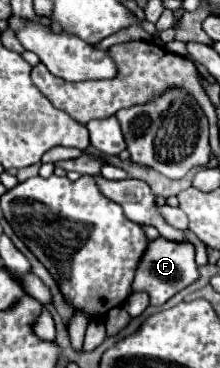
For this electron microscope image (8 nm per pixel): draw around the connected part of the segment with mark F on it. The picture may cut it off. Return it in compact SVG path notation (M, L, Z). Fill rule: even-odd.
M159 237L157 241L149 243L149 249L145 251L139 263L133 289L145 291L151 297L151 305L163 305L165 301L169 301L169 297L173 297L175 293L197 281L197 277L199 277L199 269L195 263L195 247L191 243L171 243Z

